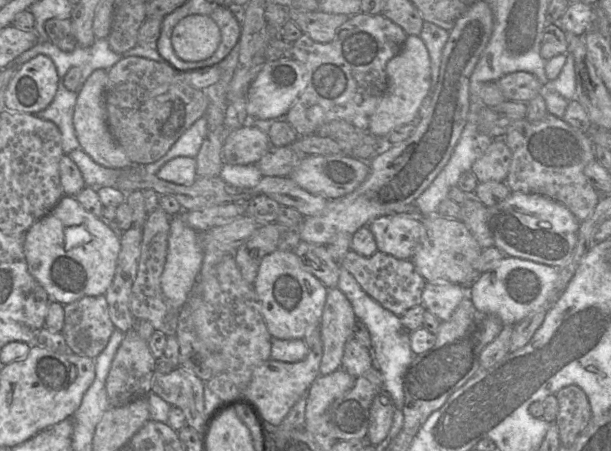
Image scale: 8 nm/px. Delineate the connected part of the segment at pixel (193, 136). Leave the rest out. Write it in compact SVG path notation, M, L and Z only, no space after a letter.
M200 117L182 136L174 143L169 151L156 162L142 165L150 174L157 174L166 163L176 157L196 158L207 134L207 118Z

